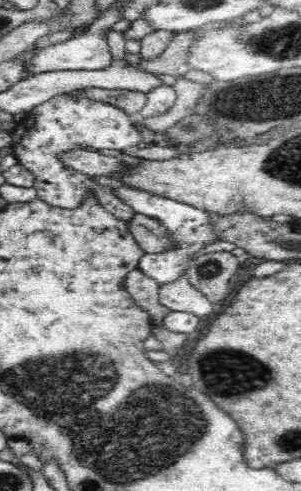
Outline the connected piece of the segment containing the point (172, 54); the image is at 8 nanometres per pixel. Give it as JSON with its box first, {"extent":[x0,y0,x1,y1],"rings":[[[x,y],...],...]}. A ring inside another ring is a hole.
{"extent":[137,31,194,76],"rings":[[[193,31],[175,32],[171,37],[171,42],[159,56],[151,57],[151,59],[142,59],[137,65],[139,69],[147,72],[162,73],[172,76],[184,76],[191,71],[186,64],[187,50],[194,42]]]}

